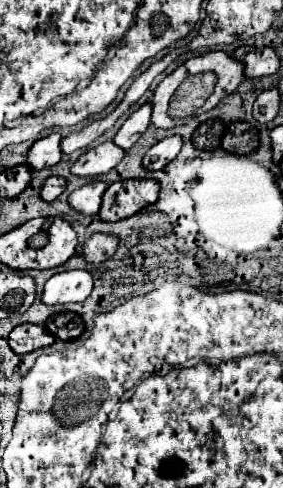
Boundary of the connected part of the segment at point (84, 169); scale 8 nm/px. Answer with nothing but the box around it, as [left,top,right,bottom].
[71,141,125,177]

